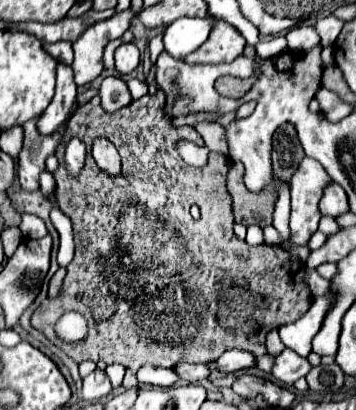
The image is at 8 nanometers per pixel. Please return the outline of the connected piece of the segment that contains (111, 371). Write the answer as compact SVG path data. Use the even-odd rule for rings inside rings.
M111 364L105 368L105 372L109 374L109 380L113 384L113 388L119 388L121 382L123 382L123 376L125 376L125 368L119 366L119 364Z

